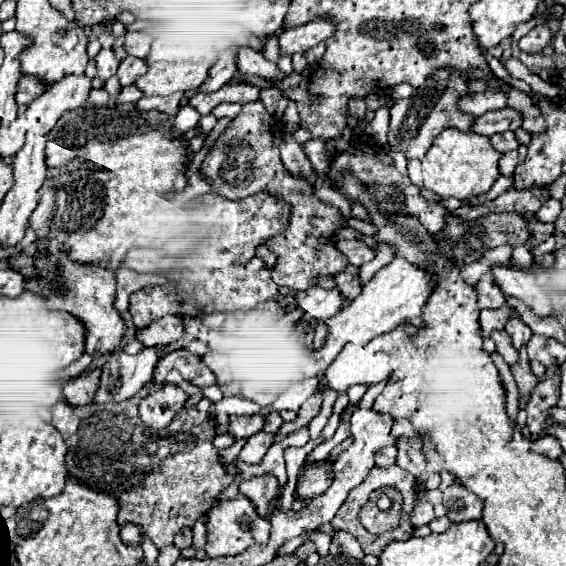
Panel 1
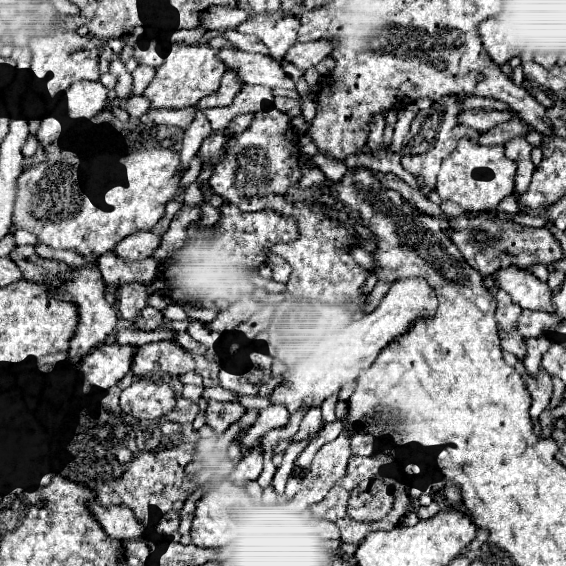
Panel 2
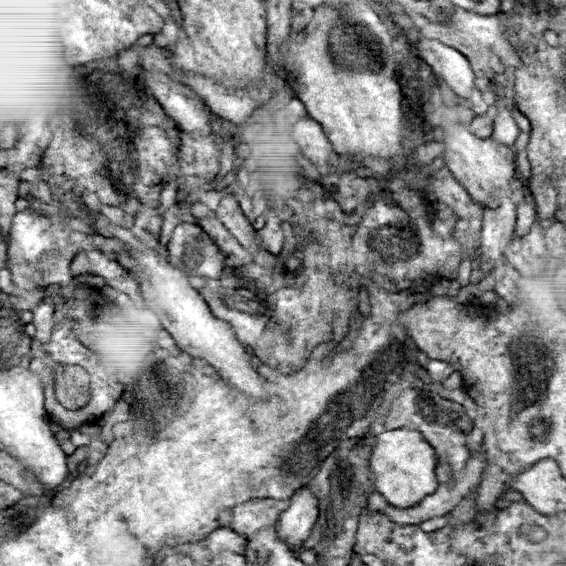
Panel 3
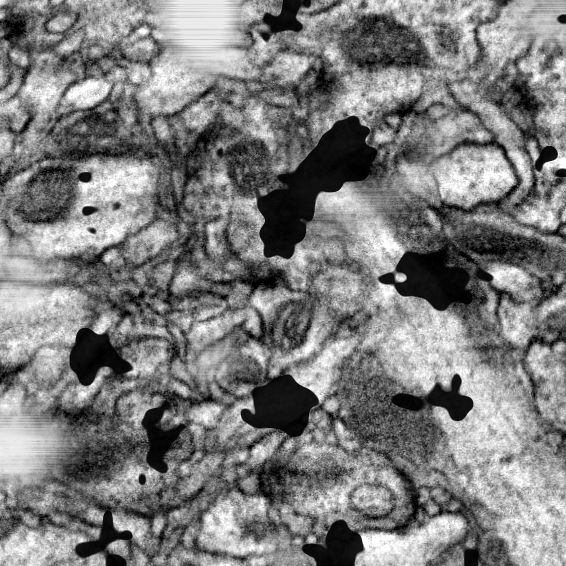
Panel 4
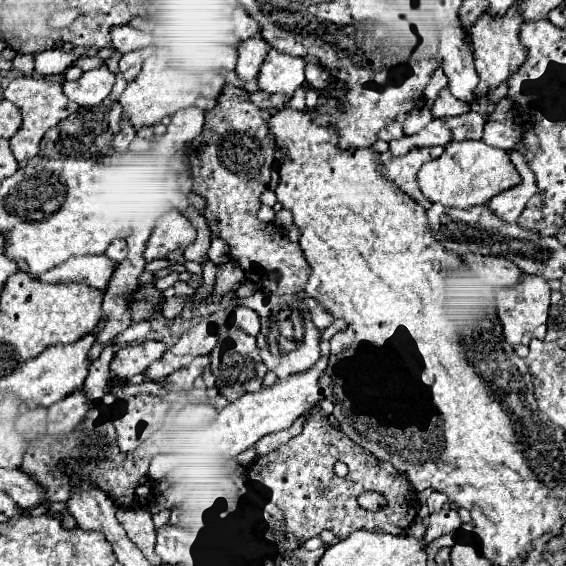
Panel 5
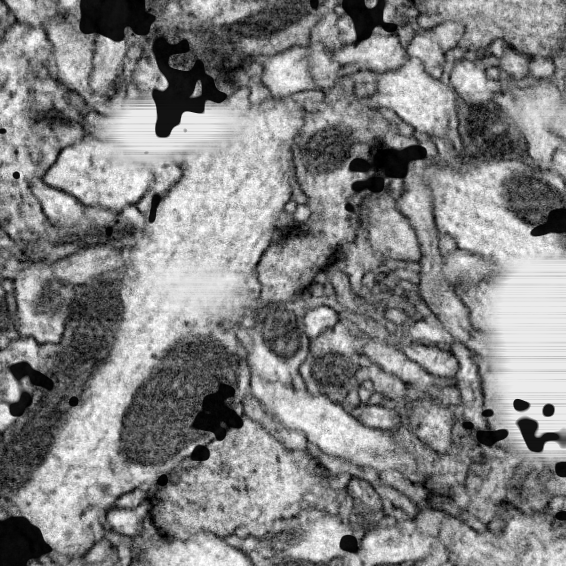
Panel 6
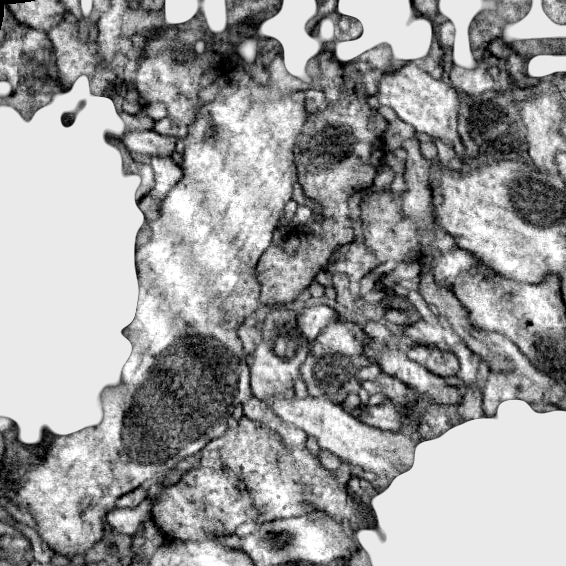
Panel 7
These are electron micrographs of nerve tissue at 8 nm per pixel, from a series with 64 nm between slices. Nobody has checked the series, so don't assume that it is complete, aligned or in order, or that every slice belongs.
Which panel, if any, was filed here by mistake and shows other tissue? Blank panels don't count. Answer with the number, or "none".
none

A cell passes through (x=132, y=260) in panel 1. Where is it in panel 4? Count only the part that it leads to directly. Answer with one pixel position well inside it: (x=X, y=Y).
(x=160, y=235)

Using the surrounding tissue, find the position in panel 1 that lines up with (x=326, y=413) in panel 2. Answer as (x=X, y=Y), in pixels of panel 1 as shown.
(x=341, y=424)

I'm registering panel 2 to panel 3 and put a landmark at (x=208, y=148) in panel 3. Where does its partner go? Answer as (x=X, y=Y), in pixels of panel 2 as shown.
(x=143, y=348)

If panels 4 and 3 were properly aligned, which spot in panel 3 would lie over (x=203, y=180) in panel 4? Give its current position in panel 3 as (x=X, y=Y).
(x=380, y=196)

